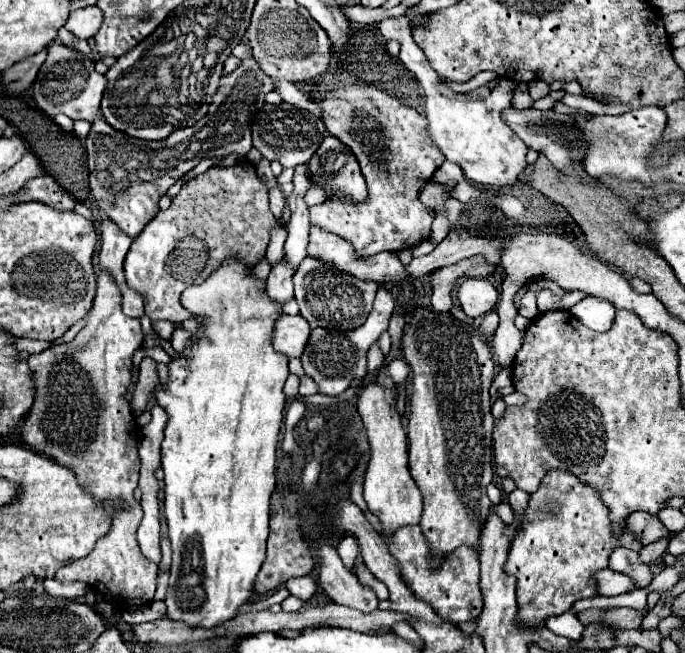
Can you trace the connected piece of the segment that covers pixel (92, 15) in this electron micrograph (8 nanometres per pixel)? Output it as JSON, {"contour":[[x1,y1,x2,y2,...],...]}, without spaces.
{"contour":[[86,7,86,9,74,9,68,15,66,29,78,37,78,39,90,39,102,23,102,11,98,7]]}

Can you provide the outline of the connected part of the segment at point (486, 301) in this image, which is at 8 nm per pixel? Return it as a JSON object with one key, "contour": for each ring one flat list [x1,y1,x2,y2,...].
{"contour":[[466,279,456,293,462,311,476,319,492,311,498,303,498,289,486,279]]}

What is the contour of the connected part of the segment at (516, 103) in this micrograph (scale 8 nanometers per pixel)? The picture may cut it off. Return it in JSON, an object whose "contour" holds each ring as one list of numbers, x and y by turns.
{"contour":[[520,85,520,87,516,89,512,107,514,107,514,109,528,109,530,105,532,105,532,99,530,99,530,95,528,95,528,85]]}

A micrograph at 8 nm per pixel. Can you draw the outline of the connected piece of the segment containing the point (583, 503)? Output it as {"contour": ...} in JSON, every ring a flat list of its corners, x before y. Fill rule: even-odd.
{"contour":[[554,469,544,475,540,487,536,493,530,495,528,509,522,519,522,527,518,529,516,537,512,539,508,561,506,561,506,573,514,575,518,579,518,619,522,625,538,627,544,625,544,619,550,615,560,615,564,611,570,611,572,603,584,597,594,597,598,593,598,583,594,579,594,573,608,567,608,555,616,547,632,547,634,551,642,549,642,543,636,539,636,535,628,527,628,519,622,523,622,529,618,533,612,531,608,507,598,497,598,491,590,487,588,483,582,483,574,473,564,469]]}

